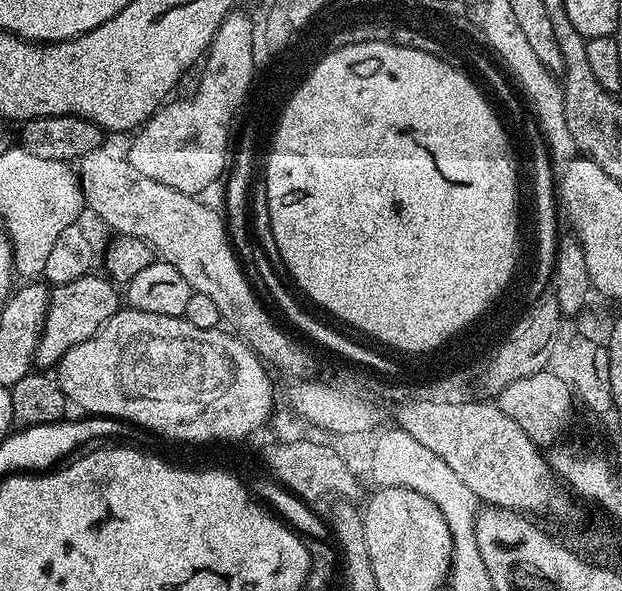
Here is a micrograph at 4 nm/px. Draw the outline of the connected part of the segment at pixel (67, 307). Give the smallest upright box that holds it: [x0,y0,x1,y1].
[34,273,119,369]

